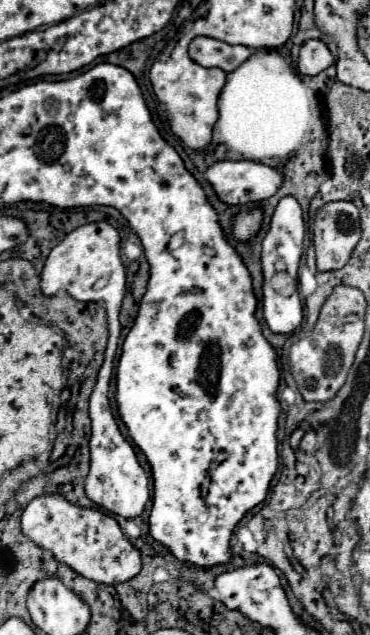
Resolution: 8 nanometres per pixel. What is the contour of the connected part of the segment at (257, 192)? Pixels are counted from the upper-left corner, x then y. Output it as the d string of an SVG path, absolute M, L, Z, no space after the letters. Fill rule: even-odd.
M216 161L214 165L210 165L206 169L204 177L212 185L218 199L222 203L232 203L232 205L246 205L246 203L264 201L264 199L272 197L282 183L282 177L276 169L262 165L262 163L254 163L254 161Z

